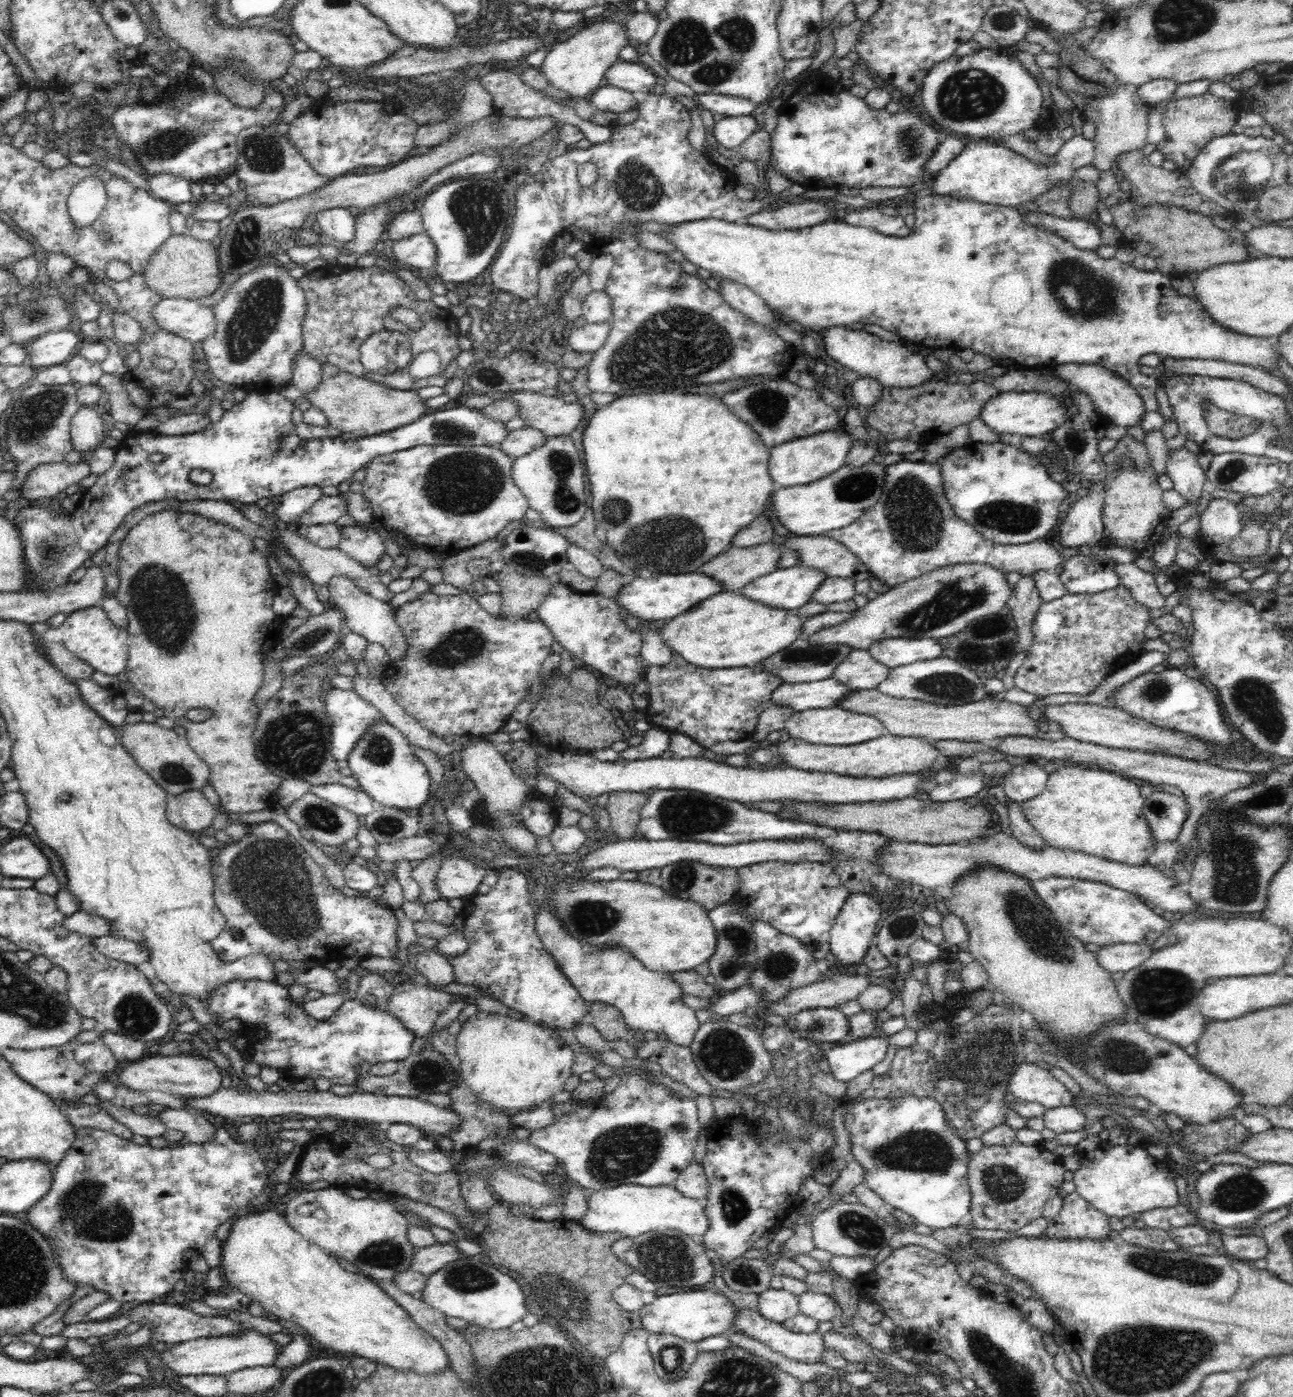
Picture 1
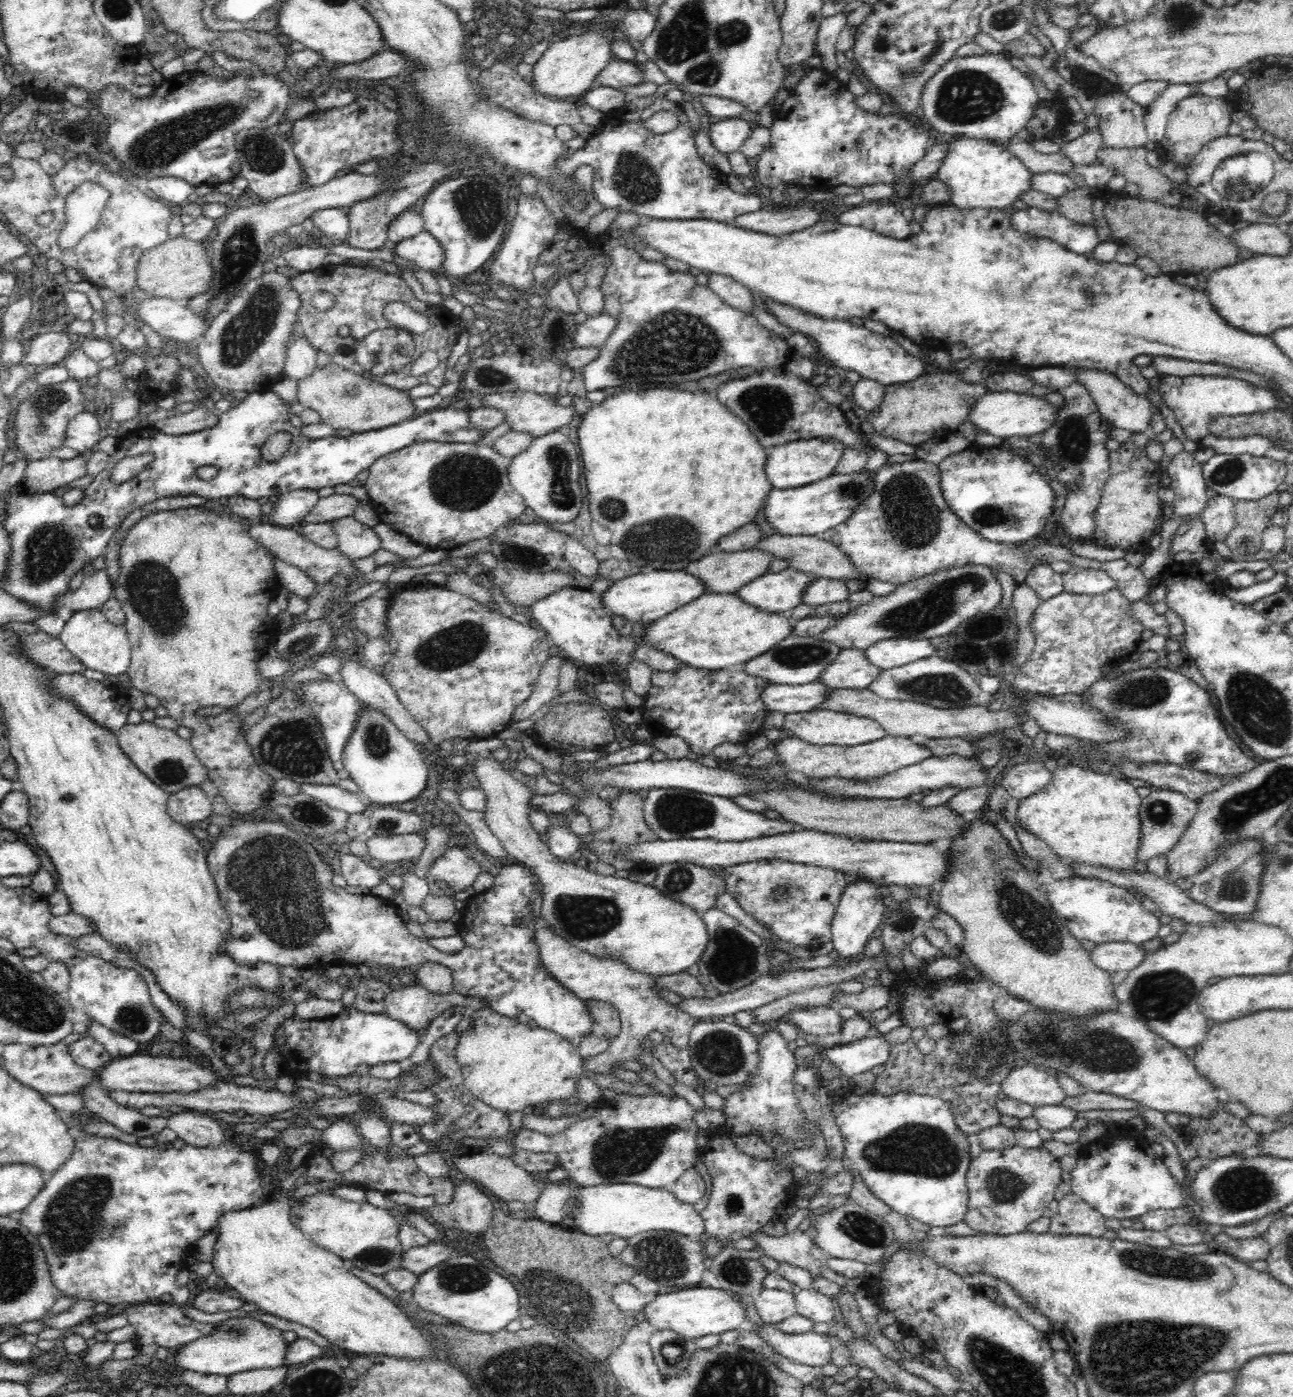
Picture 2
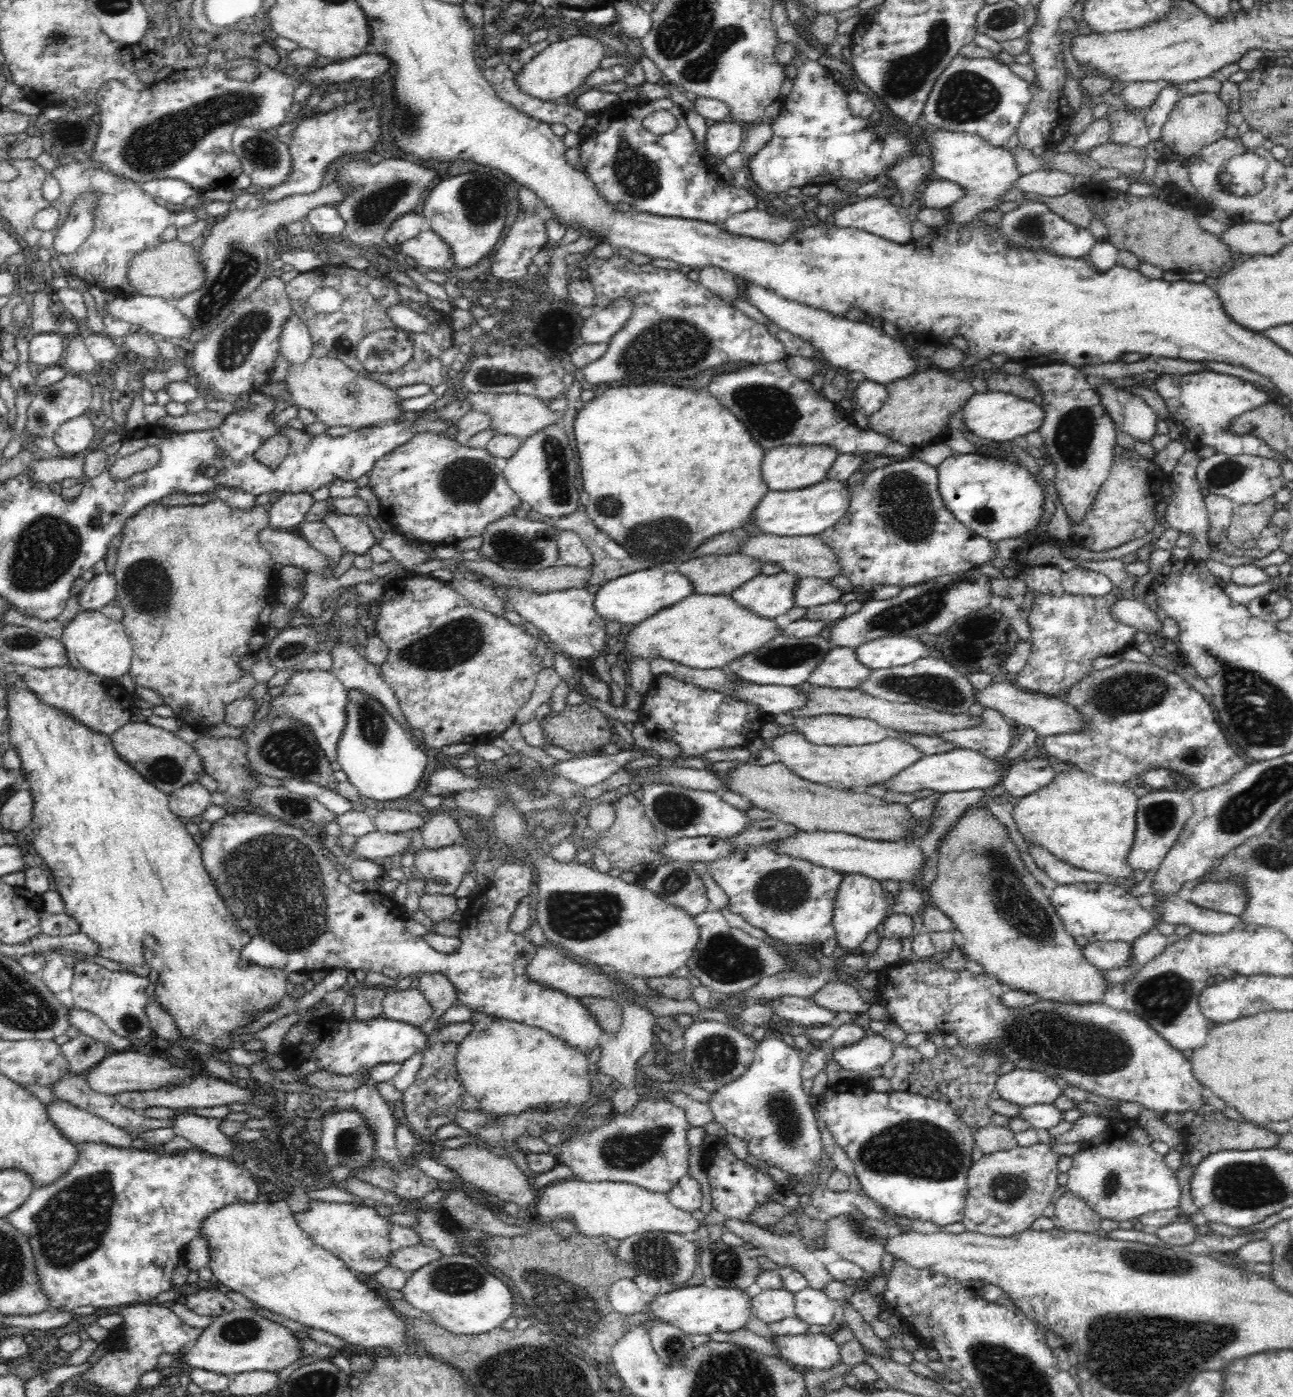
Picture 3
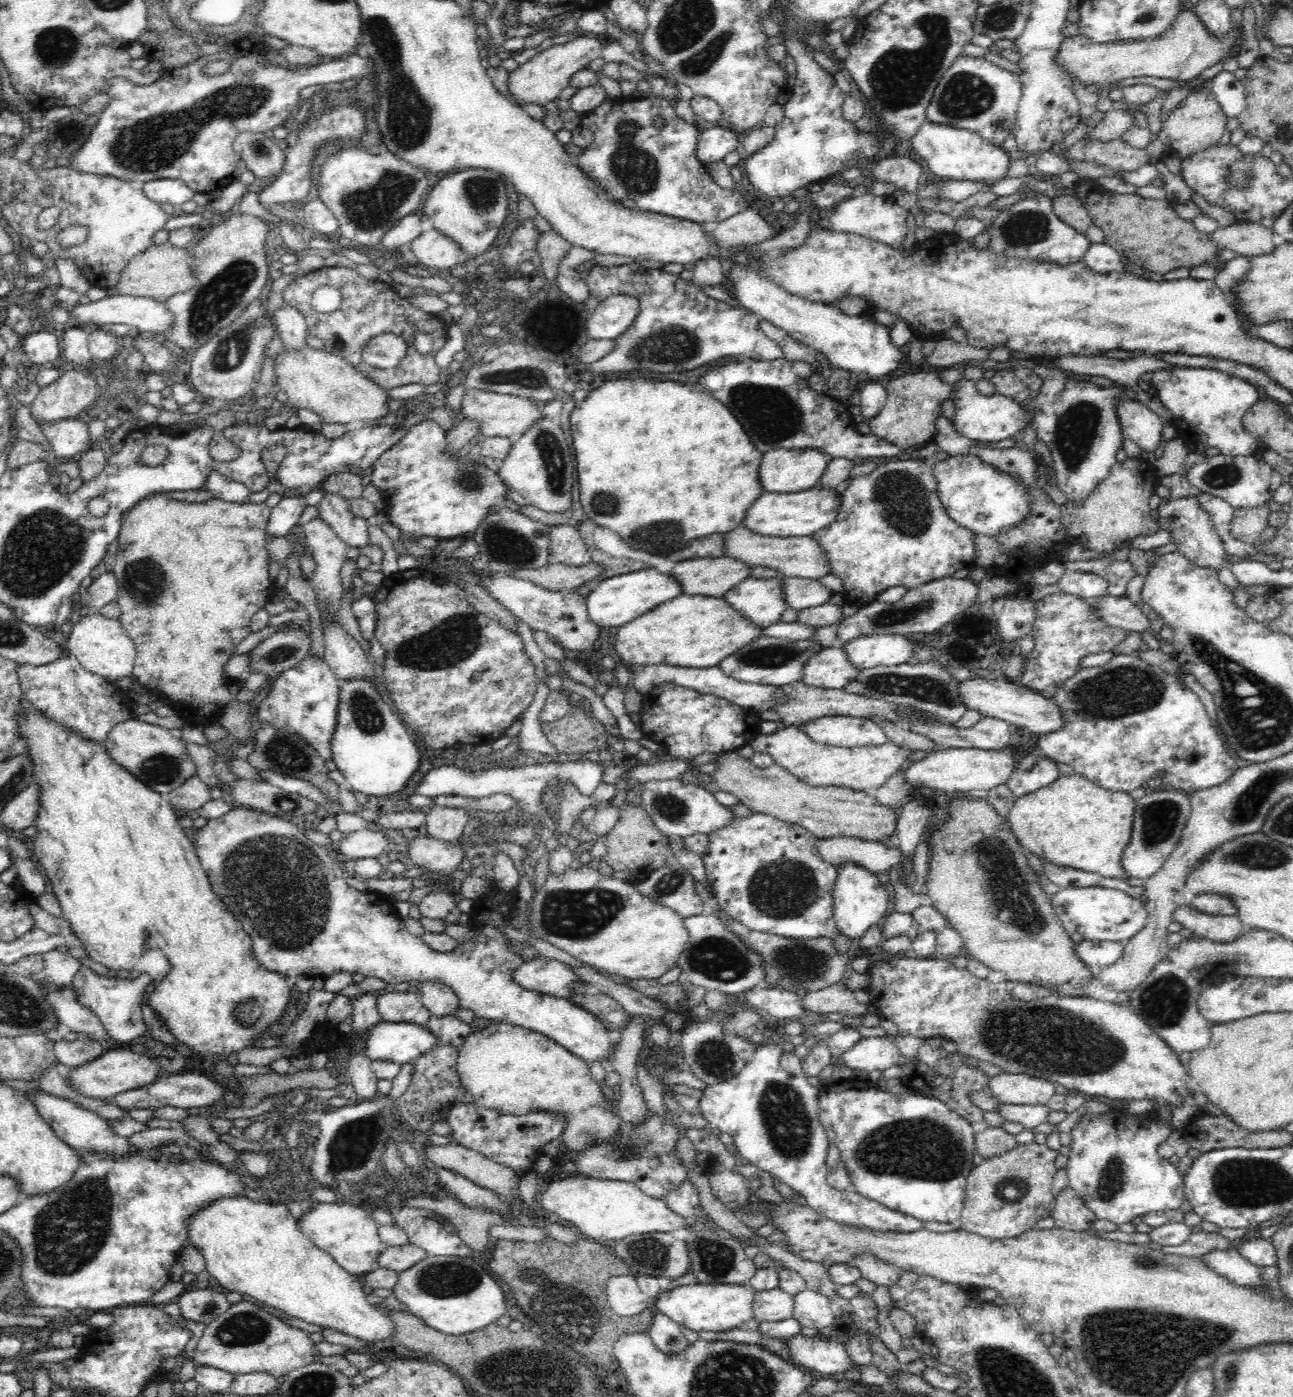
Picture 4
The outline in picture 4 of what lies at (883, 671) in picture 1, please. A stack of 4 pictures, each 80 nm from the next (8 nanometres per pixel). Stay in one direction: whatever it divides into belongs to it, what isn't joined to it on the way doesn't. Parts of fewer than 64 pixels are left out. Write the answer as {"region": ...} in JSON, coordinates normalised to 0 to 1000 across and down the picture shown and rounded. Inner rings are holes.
{"region":[[[649,462],[641,462],[634,465],[633,470],[622,475],[619,488],[630,492],[651,493],[667,480],[657,475],[653,465]]]}

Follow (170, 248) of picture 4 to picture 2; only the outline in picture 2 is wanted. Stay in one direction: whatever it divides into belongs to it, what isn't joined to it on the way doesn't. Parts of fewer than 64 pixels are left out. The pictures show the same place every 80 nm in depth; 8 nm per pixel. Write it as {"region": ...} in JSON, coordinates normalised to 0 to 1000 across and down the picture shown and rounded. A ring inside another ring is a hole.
{"region":[[[141,169],[131,170],[128,174],[110,181],[105,191],[107,208],[112,208],[116,212],[145,216],[159,210],[162,205],[165,193],[161,178]]]}

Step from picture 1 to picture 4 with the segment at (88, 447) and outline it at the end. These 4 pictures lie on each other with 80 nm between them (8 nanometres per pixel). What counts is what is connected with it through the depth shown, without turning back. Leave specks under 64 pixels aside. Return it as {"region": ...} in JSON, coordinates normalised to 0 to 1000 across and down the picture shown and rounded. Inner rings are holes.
{"region":[[[62,300],[32,301],[29,304],[44,329],[60,328],[73,319],[68,311],[67,303]]]}

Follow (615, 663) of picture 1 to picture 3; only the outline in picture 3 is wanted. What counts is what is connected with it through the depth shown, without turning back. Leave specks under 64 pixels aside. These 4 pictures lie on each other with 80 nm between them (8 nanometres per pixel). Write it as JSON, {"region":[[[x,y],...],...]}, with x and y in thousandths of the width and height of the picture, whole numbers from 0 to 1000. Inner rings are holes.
{"region":[[[393,420],[392,432],[405,445],[413,447],[418,451],[428,466],[445,472],[456,472],[469,467],[472,457],[469,456],[469,444],[460,437],[459,426],[453,423],[452,420],[423,424],[410,424],[402,420]]]}

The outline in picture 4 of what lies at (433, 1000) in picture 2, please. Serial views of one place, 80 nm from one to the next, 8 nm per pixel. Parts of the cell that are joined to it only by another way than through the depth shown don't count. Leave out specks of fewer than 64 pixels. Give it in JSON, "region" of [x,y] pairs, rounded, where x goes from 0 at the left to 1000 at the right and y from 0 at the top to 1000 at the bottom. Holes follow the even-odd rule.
{"region":[[[304,709],[295,712],[292,714],[292,722],[295,731],[304,732],[314,731],[329,734],[333,727],[323,710]]]}

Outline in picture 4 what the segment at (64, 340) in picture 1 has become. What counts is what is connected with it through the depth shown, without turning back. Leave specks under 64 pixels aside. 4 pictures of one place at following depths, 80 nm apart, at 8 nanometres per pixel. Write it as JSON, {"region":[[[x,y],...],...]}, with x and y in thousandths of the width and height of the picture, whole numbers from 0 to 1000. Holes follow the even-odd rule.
{"region":[[[29,237],[17,241],[16,249],[21,258],[27,262],[36,260],[48,261],[47,249],[45,248],[45,242],[42,238]]]}

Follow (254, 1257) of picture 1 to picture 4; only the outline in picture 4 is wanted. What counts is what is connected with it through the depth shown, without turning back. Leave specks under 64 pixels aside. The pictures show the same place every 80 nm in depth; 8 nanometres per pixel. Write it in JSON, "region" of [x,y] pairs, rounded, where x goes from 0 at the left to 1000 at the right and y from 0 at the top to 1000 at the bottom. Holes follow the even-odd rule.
{"region":[[[191,856],[166,859],[166,862],[156,865],[146,872],[145,881],[146,890],[151,892],[159,903],[159,909],[177,924],[189,926],[190,929],[211,935],[235,946],[278,958],[278,960],[282,959],[284,962],[302,958],[305,947],[296,938],[292,936],[291,932],[293,931],[285,927],[279,914],[266,910],[255,898],[238,888],[234,883],[230,873],[226,871],[220,862],[196,860]]]}

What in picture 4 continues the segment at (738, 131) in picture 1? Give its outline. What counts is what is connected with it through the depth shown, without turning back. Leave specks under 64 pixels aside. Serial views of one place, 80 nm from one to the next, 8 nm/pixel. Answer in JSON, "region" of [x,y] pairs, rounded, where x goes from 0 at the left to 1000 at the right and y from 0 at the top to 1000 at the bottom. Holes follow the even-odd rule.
{"region":[[[552,90],[542,94],[538,102],[540,115],[546,120],[552,116],[558,115],[560,112],[569,107],[571,98],[561,91]]]}

